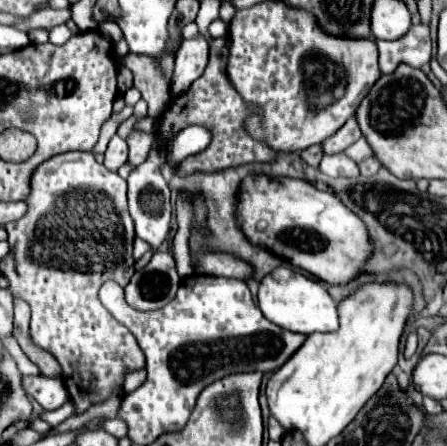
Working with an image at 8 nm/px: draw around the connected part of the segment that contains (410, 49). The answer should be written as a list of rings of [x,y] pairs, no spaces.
[[[419,23],[395,41],[377,41],[379,47],[379,67],[381,73],[393,73],[401,63],[411,67],[421,67],[431,59],[431,39],[429,25]]]

